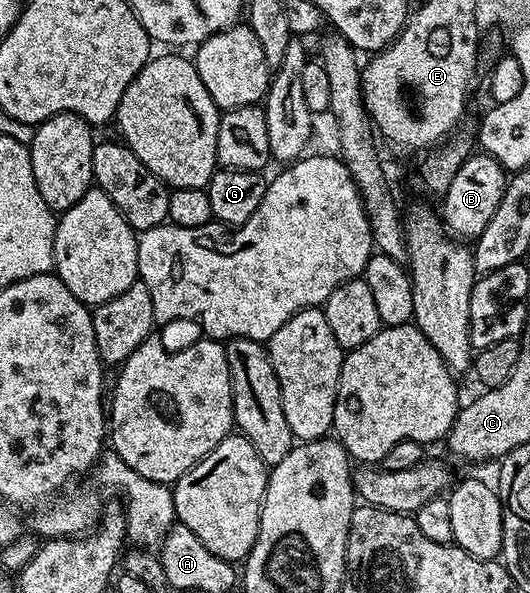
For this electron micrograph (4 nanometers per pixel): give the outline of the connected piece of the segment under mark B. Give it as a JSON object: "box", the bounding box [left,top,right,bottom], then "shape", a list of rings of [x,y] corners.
{"box":[441,152,508,240],"shape":[[[482,152],[472,153],[461,164],[461,168],[457,168],[457,172],[451,177],[447,193],[441,198],[443,225],[456,239],[474,240],[481,232],[485,232],[485,224],[489,224],[493,212],[497,212],[497,204],[501,204],[508,177],[508,171],[504,170],[501,163]]]}

